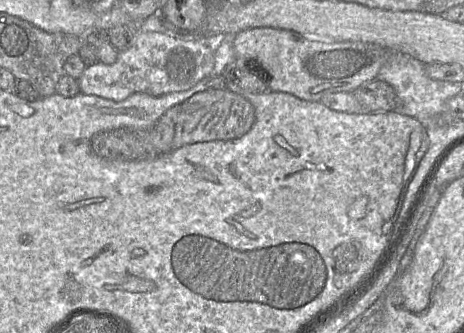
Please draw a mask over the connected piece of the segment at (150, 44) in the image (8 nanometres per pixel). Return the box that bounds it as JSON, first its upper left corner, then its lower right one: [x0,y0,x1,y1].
[77,16,222,102]

